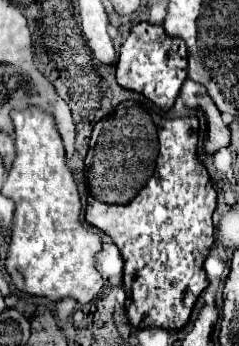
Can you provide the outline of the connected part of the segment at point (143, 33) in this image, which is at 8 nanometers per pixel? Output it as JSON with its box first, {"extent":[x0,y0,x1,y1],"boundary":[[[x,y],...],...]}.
{"extent":[116,22,186,110],"boundary":[[[138,22],[132,26],[128,40],[120,48],[120,58],[116,64],[116,80],[122,88],[136,90],[152,100],[162,110],[172,108],[180,86],[186,80],[186,44],[180,38],[172,38],[162,26],[150,22]]]}

